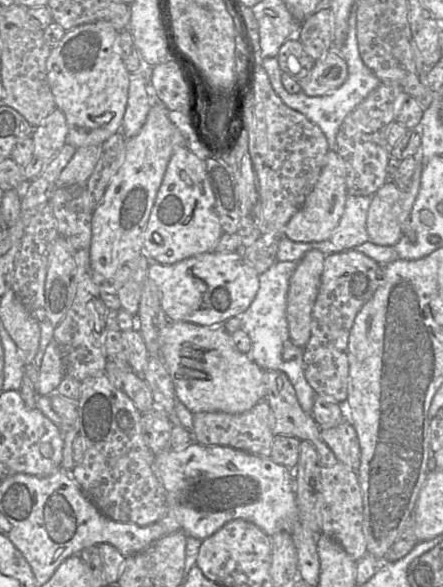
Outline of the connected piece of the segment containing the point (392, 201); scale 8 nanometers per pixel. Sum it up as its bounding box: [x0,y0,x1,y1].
[367,182,408,247]

